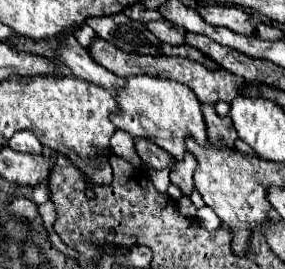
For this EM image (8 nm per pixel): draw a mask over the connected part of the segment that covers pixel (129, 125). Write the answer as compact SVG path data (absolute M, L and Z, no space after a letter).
M132 76L126 78L126 84L116 92L118 112L110 120L118 130L130 132L134 138L148 138L164 148L170 156L182 158L186 152L184 138L190 134L198 144L206 144L206 124L202 116L202 108L194 92L190 88L178 84L176 80L166 78L150 78L150 76Z

